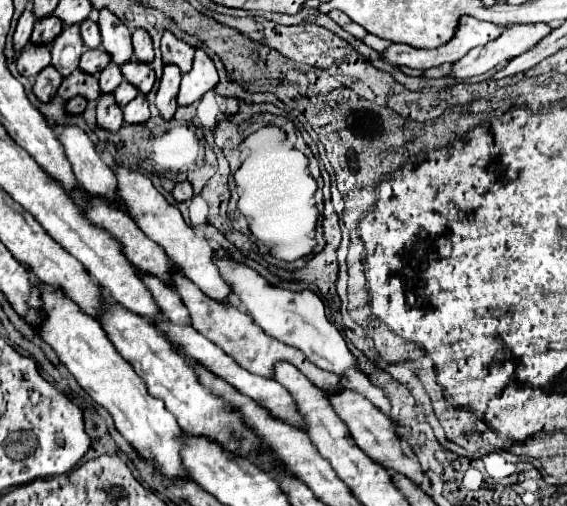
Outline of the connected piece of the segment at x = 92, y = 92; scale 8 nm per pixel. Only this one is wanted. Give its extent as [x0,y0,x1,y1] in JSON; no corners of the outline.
[57,69,101,99]

